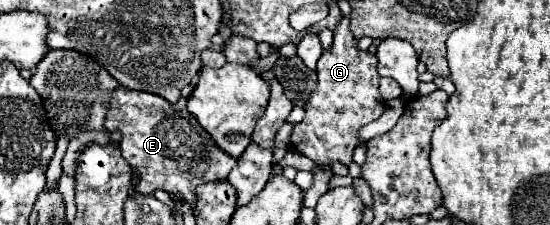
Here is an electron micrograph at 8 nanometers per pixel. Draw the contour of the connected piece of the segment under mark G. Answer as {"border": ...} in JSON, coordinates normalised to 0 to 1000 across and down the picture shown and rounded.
{"border":[[[620,89],[609,124],[605,213],[587,231],[576,276],[576,391],[555,462],[555,524],[536,551],[529,587],[529,649],[551,693],[565,702],[573,729],[591,756],[573,764],[573,818],[555,853],[555,916],[573,924],[576,889],[598,844],[598,791],[605,782],[595,738],[605,720],[638,729],[638,693],[645,649],[653,640],[649,587],[656,560],[685,533],[700,453],[689,418],[689,329],[685,329],[685,258],[671,231],[656,231],[649,213],[649,178],[635,133],[635,89]]]}

